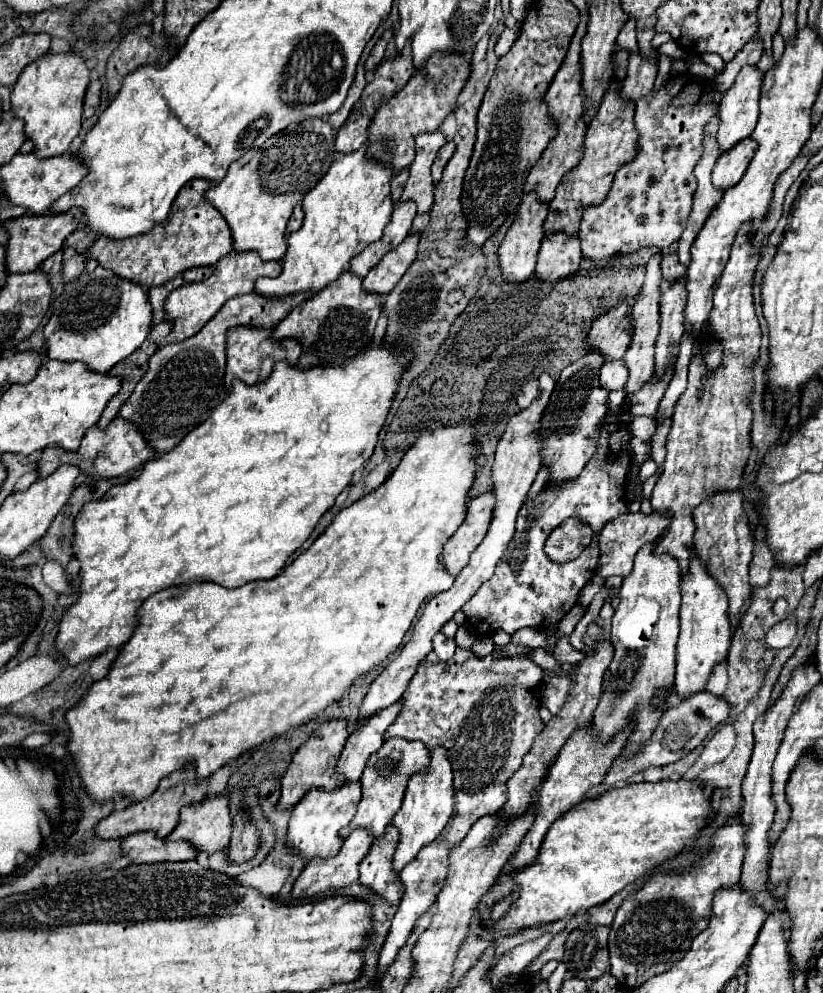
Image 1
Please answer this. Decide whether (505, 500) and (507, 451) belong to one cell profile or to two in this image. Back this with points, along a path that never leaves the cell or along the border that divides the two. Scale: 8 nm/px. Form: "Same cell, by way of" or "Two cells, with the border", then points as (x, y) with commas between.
Same cell, by way of (505, 475)

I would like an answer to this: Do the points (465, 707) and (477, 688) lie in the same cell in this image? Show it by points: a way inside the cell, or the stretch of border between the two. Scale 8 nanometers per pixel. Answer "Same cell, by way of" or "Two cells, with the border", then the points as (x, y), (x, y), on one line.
Same cell, by way of (472, 698)

